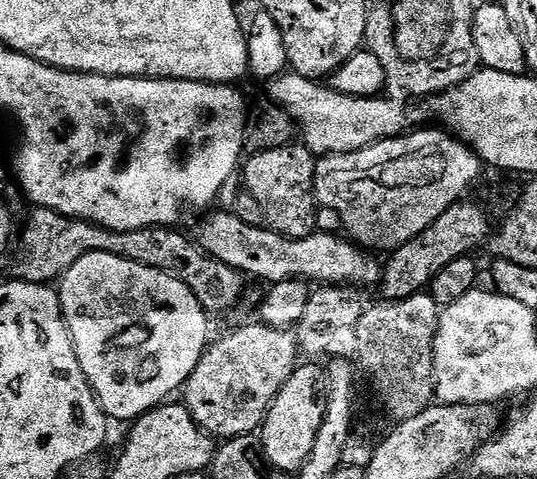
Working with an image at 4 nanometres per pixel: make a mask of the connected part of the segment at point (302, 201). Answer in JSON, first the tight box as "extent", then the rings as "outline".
{"extent":[244,143,319,239],"outline":[[[294,143],[252,154],[244,162],[245,185],[268,228],[291,239],[305,239],[315,232],[319,210],[313,187],[316,160],[303,143]]]}

